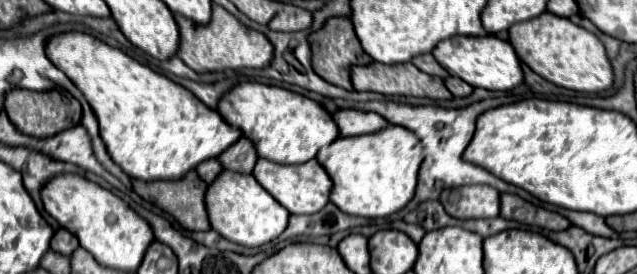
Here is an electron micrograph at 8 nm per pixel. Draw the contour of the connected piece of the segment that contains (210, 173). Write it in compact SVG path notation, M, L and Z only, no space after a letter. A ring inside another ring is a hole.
M209 160L209 162L203 162L201 168L197 168L197 172L207 184L213 184L215 178L223 172L223 166L219 164L219 160Z

